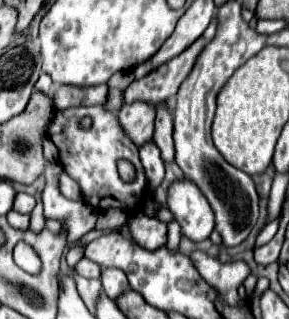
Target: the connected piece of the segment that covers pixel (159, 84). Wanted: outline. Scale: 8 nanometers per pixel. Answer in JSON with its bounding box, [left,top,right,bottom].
[123,20,217,102]

